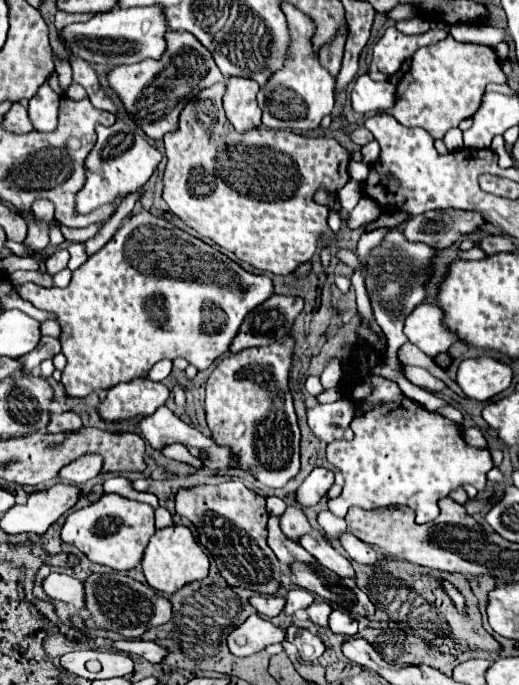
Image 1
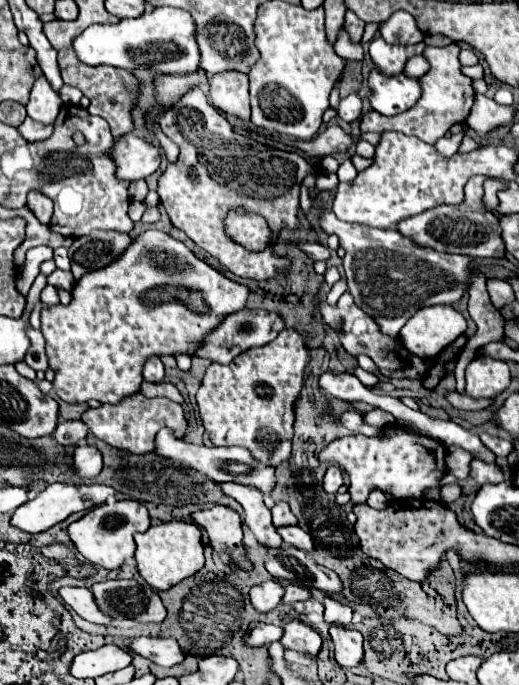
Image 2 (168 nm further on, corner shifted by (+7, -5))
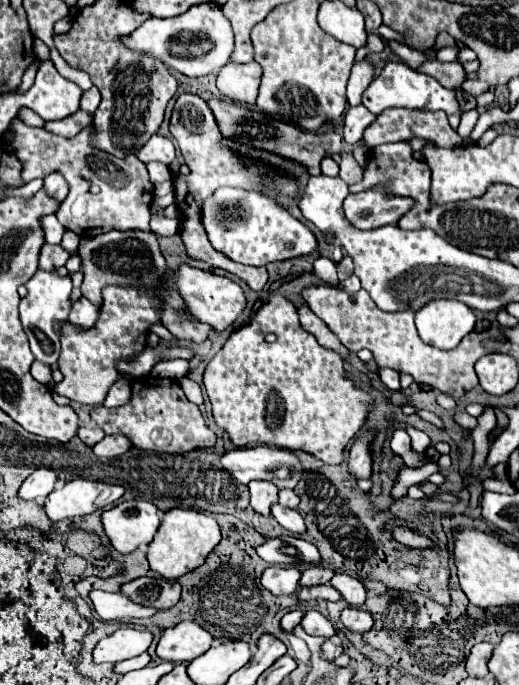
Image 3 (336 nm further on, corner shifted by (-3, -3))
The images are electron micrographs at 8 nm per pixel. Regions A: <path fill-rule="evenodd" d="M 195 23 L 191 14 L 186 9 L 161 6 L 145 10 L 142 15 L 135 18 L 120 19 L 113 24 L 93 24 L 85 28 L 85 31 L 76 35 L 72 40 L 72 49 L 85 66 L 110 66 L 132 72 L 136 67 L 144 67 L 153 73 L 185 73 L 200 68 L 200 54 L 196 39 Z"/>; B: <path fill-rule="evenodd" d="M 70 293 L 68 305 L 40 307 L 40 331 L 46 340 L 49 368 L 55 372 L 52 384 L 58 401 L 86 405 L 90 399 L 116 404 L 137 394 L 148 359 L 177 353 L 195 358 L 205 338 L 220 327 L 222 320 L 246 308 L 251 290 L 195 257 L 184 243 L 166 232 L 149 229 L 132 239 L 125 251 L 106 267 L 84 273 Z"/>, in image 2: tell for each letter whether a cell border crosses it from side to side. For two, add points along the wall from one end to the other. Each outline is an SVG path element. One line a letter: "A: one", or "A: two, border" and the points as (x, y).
A: one
B: one

